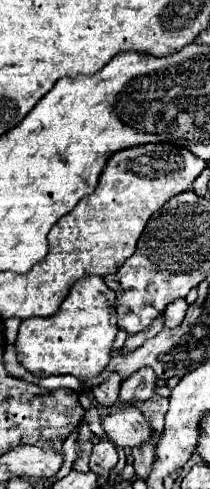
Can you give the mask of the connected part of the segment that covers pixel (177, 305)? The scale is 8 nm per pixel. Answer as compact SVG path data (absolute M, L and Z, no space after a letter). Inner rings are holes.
M176 299L172 301L166 311L164 311L164 319L166 319L166 327L178 327L186 315L188 303L184 299Z

